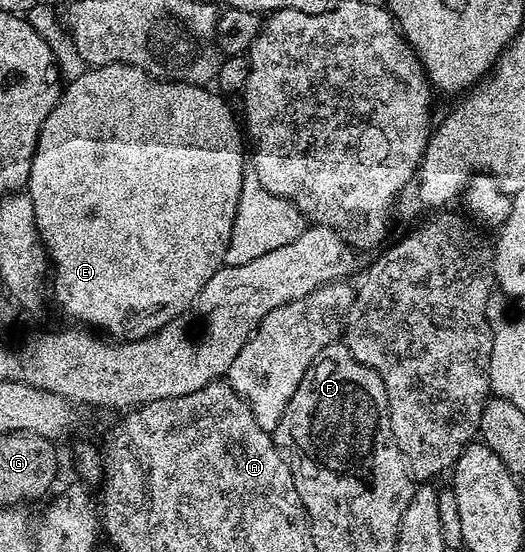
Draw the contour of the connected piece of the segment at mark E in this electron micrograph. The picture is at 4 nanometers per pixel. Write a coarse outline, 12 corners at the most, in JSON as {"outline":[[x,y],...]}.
{"outline":[[63,89],[26,191],[56,304],[117,341],[225,267],[225,97]]}

